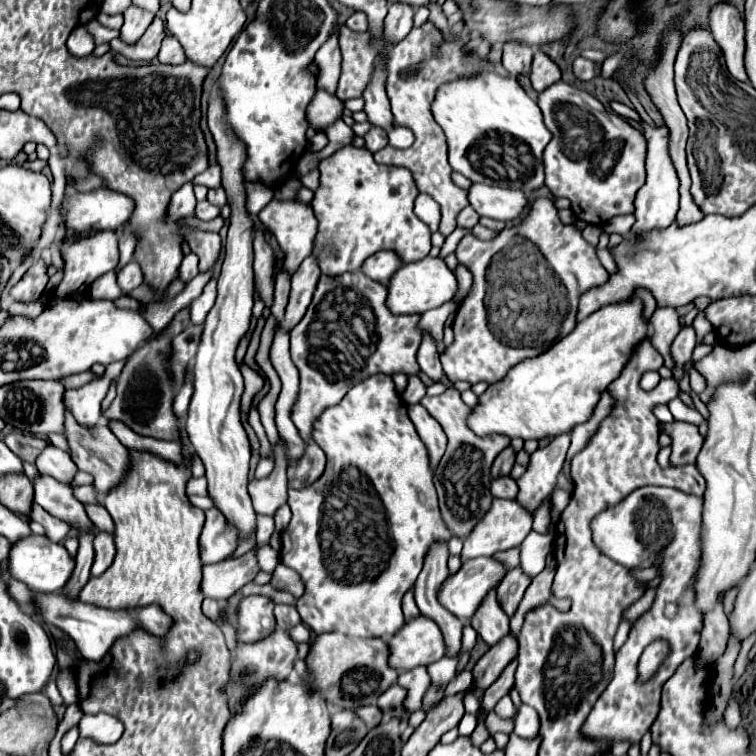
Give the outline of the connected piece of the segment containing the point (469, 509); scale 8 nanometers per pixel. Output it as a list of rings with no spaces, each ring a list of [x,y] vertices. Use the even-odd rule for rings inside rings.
[[[451,386],[441,396],[433,396],[433,398],[425,396],[421,404],[441,424],[441,428],[447,434],[447,448],[439,466],[435,468],[433,482],[439,494],[439,508],[447,528],[451,530],[453,536],[463,540],[465,534],[469,534],[469,530],[473,530],[473,526],[477,526],[477,522],[491,508],[491,502],[493,502],[493,494],[489,490],[491,464],[497,458],[497,454],[509,446],[509,438],[505,438],[503,434],[499,436],[489,434],[489,438],[479,438],[477,434],[473,434],[467,426],[467,416],[473,410],[461,400],[459,392]]]

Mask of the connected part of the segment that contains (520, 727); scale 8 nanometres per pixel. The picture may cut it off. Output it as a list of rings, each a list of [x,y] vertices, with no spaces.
[[[521,706],[519,708],[519,716],[515,720],[515,730],[517,736],[521,738],[537,738],[539,736],[539,718],[537,718],[537,710],[533,710],[531,706]]]

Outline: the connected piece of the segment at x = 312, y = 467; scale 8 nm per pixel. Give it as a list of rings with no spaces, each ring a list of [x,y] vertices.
[[[309,442],[303,458],[293,462],[287,468],[289,488],[305,488],[305,486],[313,484],[323,474],[323,468],[325,468],[325,454],[321,452],[319,446]]]

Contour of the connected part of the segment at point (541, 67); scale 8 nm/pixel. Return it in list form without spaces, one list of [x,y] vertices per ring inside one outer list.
[[[541,50],[535,52],[533,66],[531,66],[531,84],[537,92],[543,92],[551,84],[561,80],[561,68]]]

